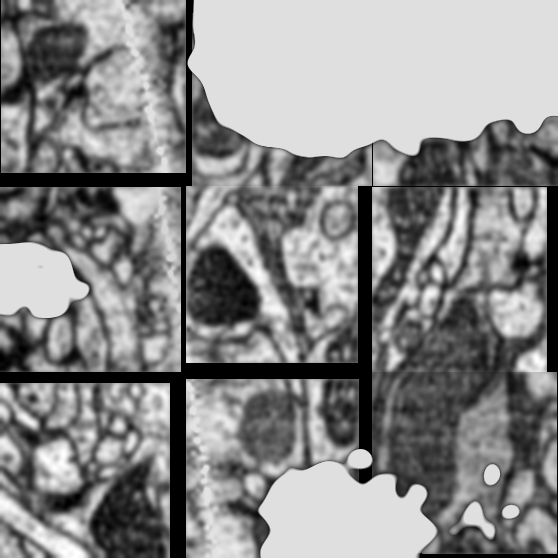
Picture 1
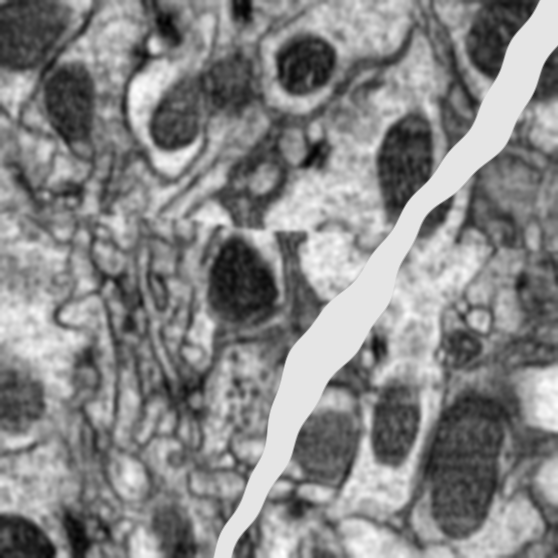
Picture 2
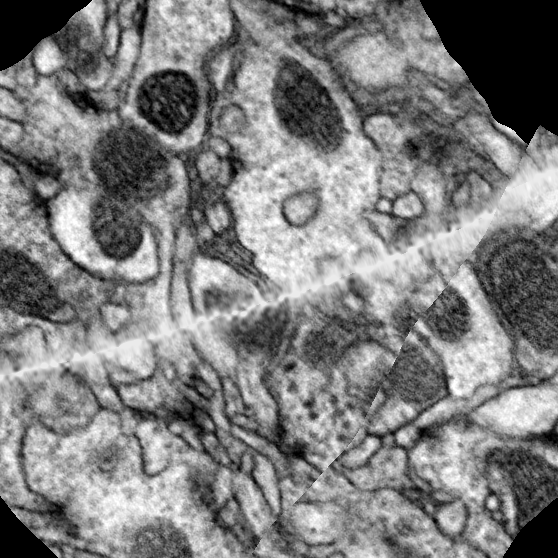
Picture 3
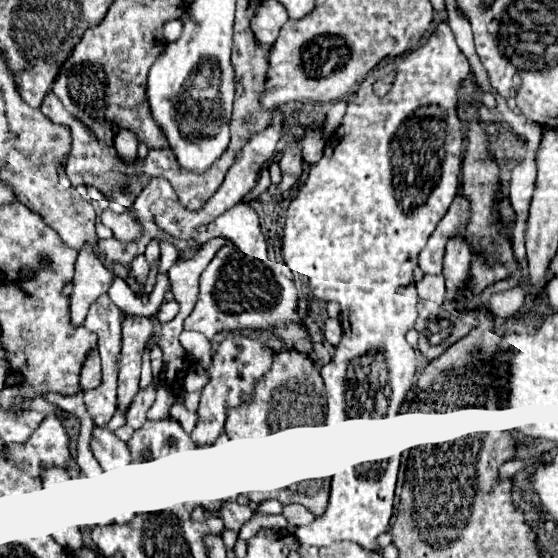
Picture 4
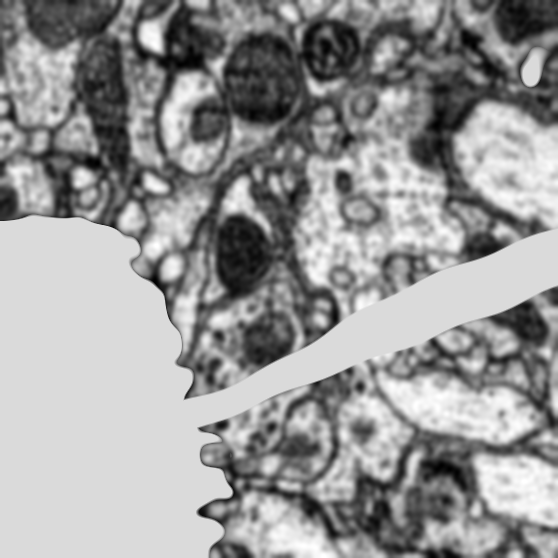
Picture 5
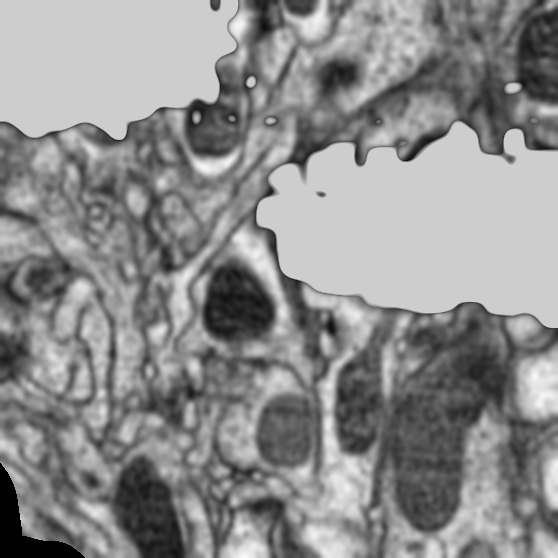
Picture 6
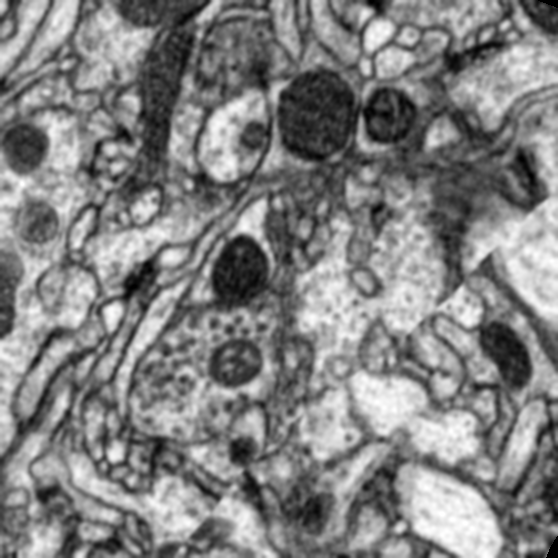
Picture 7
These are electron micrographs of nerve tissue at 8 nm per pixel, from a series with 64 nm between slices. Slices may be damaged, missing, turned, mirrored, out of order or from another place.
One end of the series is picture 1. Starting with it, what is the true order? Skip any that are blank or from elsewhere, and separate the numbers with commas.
1, 6, 4, 2, 3, 5, 7

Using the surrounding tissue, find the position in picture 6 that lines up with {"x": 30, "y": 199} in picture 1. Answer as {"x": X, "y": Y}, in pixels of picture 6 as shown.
{"x": 34, "y": 188}

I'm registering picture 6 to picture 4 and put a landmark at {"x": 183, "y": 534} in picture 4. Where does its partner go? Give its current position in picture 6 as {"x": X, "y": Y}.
{"x": 169, "y": 507}

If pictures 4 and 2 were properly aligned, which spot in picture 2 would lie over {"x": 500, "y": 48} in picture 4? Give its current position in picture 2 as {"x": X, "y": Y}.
{"x": 479, "y": 61}

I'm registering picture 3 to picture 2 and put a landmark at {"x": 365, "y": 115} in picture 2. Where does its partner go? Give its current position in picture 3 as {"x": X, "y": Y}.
{"x": 245, "y": 100}

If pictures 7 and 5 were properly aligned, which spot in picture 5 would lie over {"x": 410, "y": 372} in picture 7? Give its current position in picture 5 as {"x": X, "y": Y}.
{"x": 433, "y": 365}

